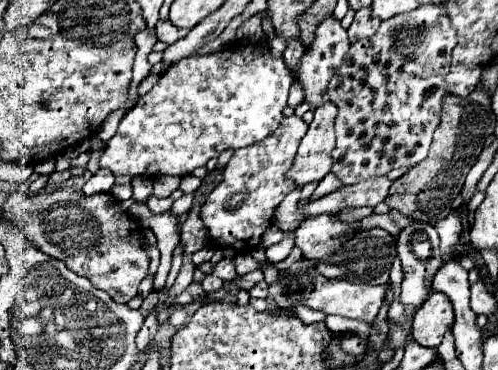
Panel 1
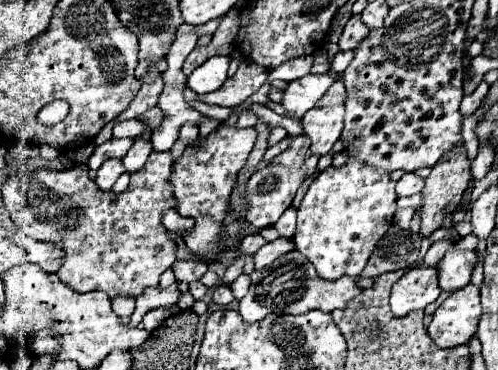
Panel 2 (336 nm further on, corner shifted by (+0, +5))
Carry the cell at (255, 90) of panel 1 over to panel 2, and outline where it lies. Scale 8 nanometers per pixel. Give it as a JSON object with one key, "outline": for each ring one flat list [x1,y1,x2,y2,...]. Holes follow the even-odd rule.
{"outline":[[111,138,111,140,107,140,105,144,101,144,101,146,95,148,95,152,89,158,87,166,91,170,97,170,107,158,123,158,125,152,133,146,133,142,135,142,133,138]]}

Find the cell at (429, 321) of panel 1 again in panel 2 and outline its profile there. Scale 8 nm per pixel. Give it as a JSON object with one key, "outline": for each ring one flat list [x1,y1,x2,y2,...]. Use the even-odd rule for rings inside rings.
{"outline":[[469,284,453,292,435,312,427,328,429,336,439,348,453,348,467,344,475,332,481,316,479,288]]}

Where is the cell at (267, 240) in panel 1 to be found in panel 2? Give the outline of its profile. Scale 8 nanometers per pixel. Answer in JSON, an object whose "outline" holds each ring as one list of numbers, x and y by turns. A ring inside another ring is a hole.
{"outline":[[287,208,283,212,283,216,277,220,275,224,279,236,285,236,285,238,291,238,293,232,295,232,295,208]]}

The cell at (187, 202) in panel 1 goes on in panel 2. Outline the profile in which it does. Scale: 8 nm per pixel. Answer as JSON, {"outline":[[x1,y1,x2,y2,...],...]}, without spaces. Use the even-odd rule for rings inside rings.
{"outline":[[207,117,203,118,199,123,199,137,201,139,206,138,212,131,214,131,219,125,220,121]]}

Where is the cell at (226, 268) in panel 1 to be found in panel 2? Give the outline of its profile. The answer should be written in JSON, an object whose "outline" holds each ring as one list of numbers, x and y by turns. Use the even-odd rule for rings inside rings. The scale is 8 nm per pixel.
{"outline":[[245,236,237,248,237,254,255,254,261,246,265,244,265,240,261,236]]}

